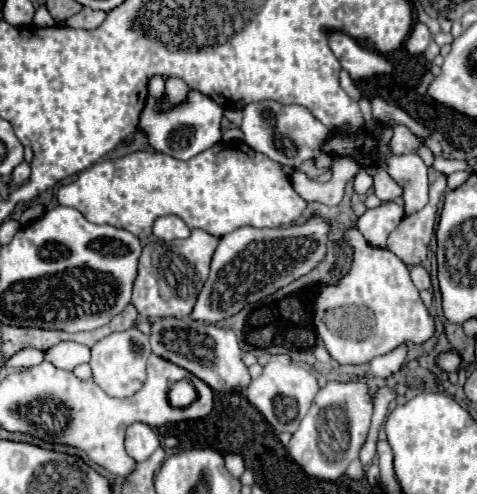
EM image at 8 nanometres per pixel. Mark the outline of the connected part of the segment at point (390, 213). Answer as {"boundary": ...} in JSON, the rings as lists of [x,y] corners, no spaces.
{"boundary":[[[386,202],[386,204],[380,204],[378,208],[362,214],[356,228],[362,232],[364,240],[370,246],[384,248],[386,238],[400,224],[402,218],[404,218],[404,208],[394,202]]]}

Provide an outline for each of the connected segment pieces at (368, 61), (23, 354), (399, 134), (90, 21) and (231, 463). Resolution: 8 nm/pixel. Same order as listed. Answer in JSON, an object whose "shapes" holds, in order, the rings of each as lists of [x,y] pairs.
{"shapes":[[[[342,32],[330,34],[330,48],[336,54],[338,62],[342,64],[342,68],[348,70],[348,74],[354,80],[370,78],[374,74],[386,74],[392,70],[390,62],[384,56],[358,46],[356,40],[350,38],[348,34]]],[[[24,348],[24,350],[16,352],[16,354],[6,362],[6,366],[10,366],[10,368],[28,368],[28,366],[40,364],[42,360],[44,360],[44,356],[42,356],[40,350],[36,350],[36,348]]],[[[394,126],[394,136],[390,140],[390,148],[394,154],[408,154],[416,152],[416,148],[422,144],[418,136],[414,136],[406,126]]],[[[82,8],[78,14],[74,14],[72,18],[68,18],[64,24],[70,28],[84,28],[84,30],[92,30],[98,28],[104,22],[104,12],[92,10],[92,8]]],[[[226,456],[226,468],[234,478],[240,478],[244,474],[244,460],[240,456]]]]}

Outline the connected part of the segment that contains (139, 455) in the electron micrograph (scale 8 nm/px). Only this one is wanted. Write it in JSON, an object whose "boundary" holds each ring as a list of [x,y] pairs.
{"boundary":[[[132,424],[126,430],[126,452],[140,464],[152,456],[152,452],[160,446],[158,436],[146,424]]]}

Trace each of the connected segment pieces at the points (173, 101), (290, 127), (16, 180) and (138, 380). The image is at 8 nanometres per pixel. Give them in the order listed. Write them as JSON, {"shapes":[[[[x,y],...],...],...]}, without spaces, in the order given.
{"shapes":[[[[166,78],[166,94],[156,104],[156,110],[158,112],[170,112],[172,108],[184,104],[190,92],[192,92],[192,88],[184,80],[180,80],[180,78]]],[[[258,100],[246,104],[240,130],[244,132],[244,142],[250,148],[290,168],[298,168],[304,160],[324,154],[322,144],[332,136],[332,132],[304,106],[284,106],[276,100]]],[[[22,162],[20,166],[16,166],[16,168],[12,170],[12,176],[10,176],[8,186],[20,186],[20,184],[24,184],[28,178],[30,178],[30,164]]],[[[138,328],[114,332],[112,336],[106,336],[92,346],[90,366],[92,366],[92,372],[94,372],[94,380],[110,396],[116,396],[116,398],[132,396],[132,392],[138,392],[140,384],[144,384],[148,356],[150,356],[148,336],[144,336]]]]}

